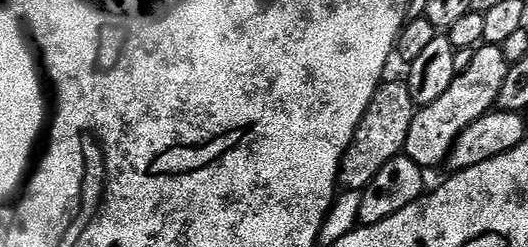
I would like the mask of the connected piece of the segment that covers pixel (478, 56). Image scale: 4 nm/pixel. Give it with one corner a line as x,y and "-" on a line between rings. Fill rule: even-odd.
482,45
476,48
467,73
456,75
451,81
451,89
447,89
447,93
443,93
439,101
431,101
431,105
420,108
414,114
403,154
423,169
437,167
440,163
442,166
448,160
449,150
453,148
463,129
496,108
499,89
503,89
503,81
507,81
510,66
500,46

